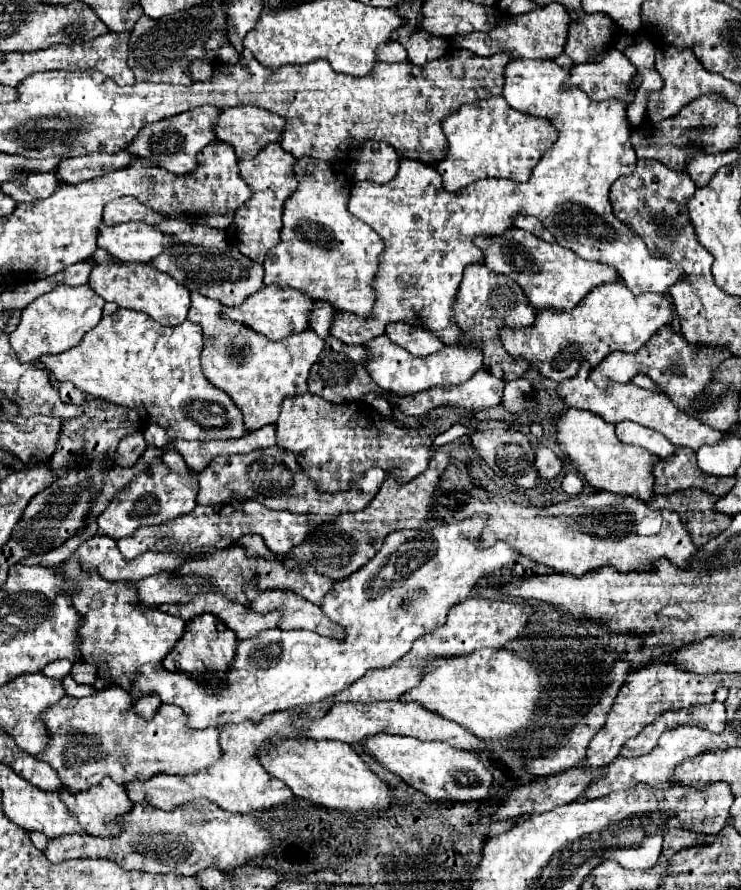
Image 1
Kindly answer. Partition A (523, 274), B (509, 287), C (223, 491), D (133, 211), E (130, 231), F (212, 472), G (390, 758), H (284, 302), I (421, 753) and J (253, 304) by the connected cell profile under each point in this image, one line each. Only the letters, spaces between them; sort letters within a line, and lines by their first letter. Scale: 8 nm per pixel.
A
B
C F
D
E
G I
H J

